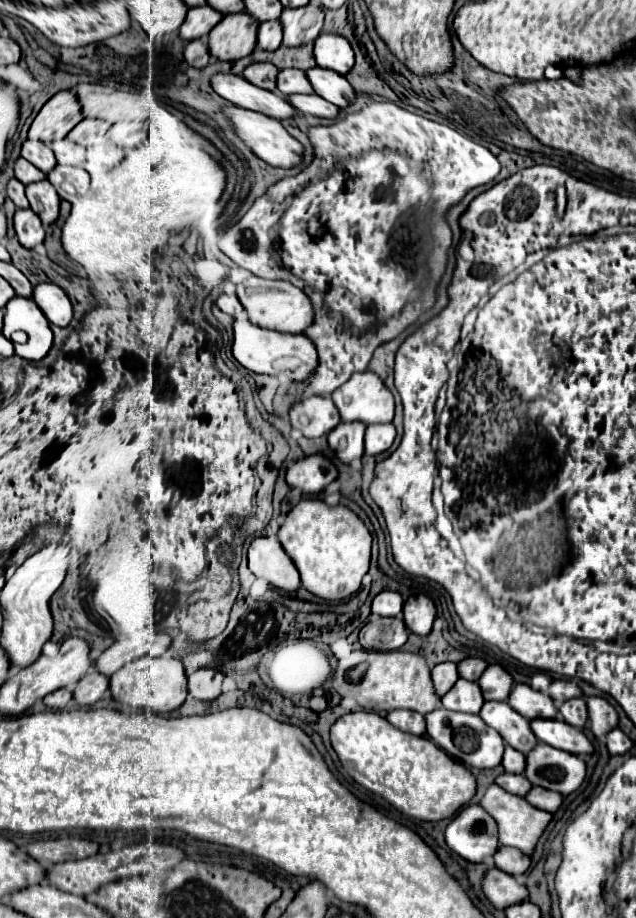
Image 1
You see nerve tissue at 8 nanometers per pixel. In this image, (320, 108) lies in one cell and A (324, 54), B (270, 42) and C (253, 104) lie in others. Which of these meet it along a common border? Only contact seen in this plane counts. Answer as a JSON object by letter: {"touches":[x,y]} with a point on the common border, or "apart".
{"A":"apart","B":"apart","C":{"touches":[289,104]}}

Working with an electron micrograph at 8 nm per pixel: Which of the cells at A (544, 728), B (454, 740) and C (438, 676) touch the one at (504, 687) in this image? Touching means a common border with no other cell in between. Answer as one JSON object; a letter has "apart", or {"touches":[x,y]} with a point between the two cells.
{"A":"apart","B":"apart","C":"apart"}

